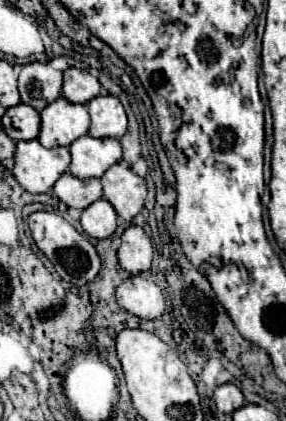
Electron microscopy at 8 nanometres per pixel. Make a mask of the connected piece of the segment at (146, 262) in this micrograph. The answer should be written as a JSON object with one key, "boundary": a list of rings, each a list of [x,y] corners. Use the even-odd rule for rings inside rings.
{"boundary":[[[131,224],[123,232],[117,256],[119,256],[121,268],[131,274],[139,274],[139,272],[145,272],[151,268],[153,244],[141,226]]]}

